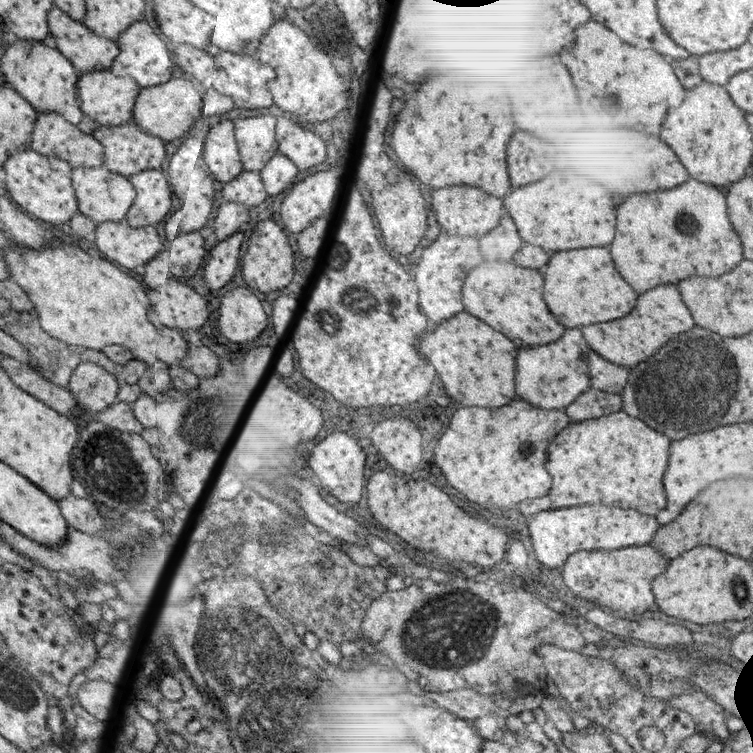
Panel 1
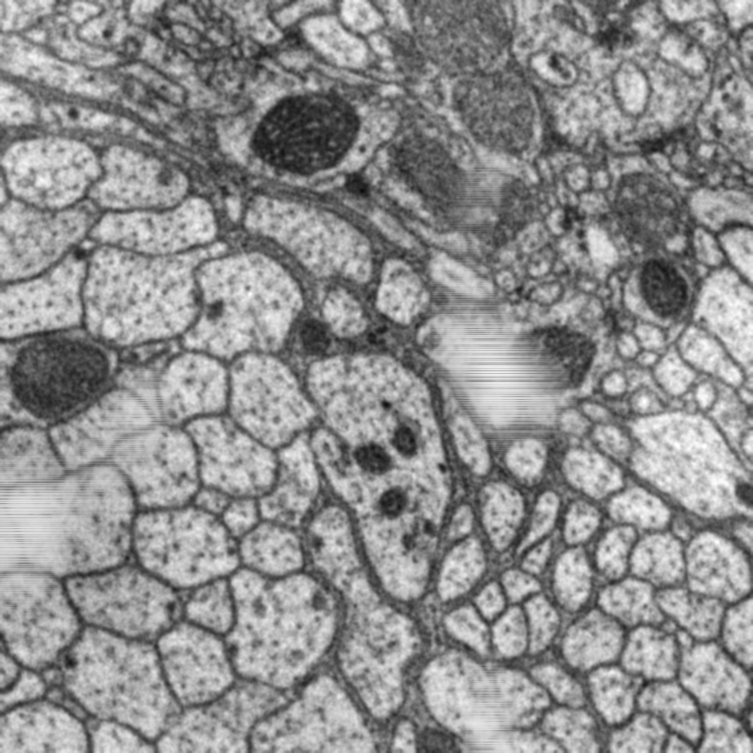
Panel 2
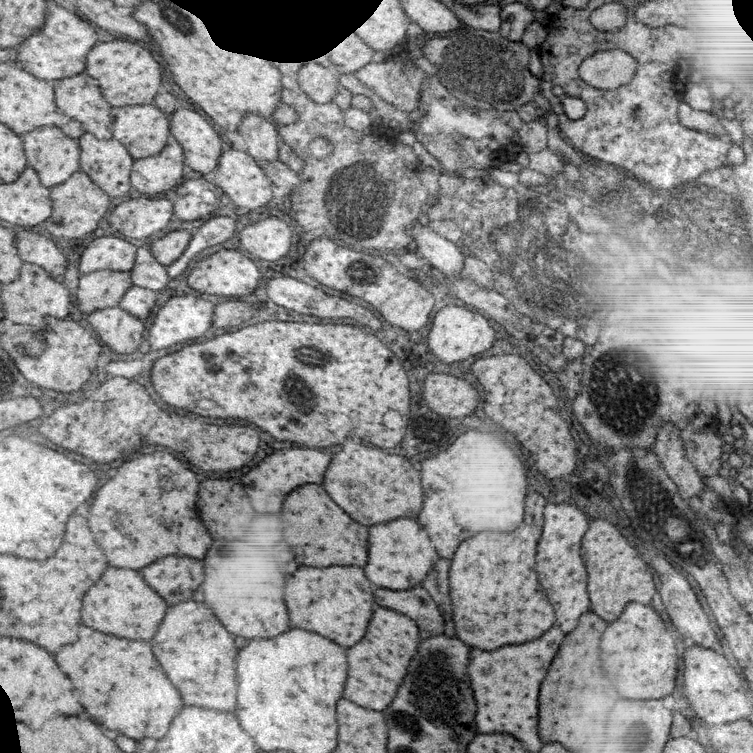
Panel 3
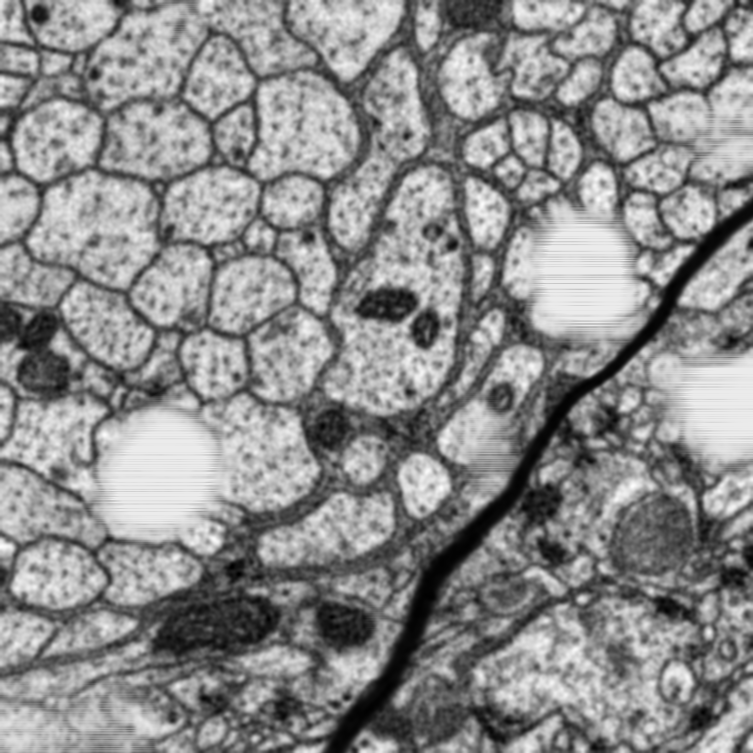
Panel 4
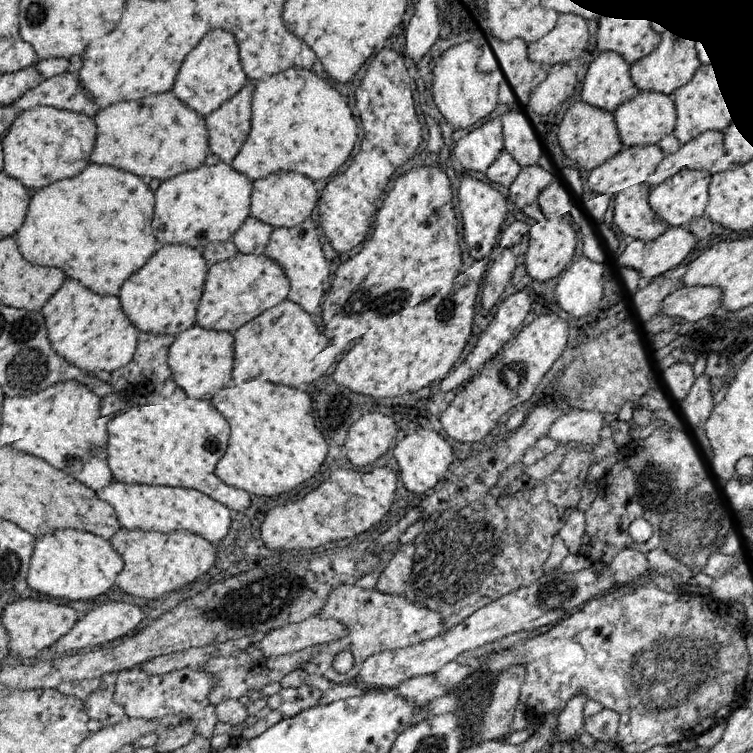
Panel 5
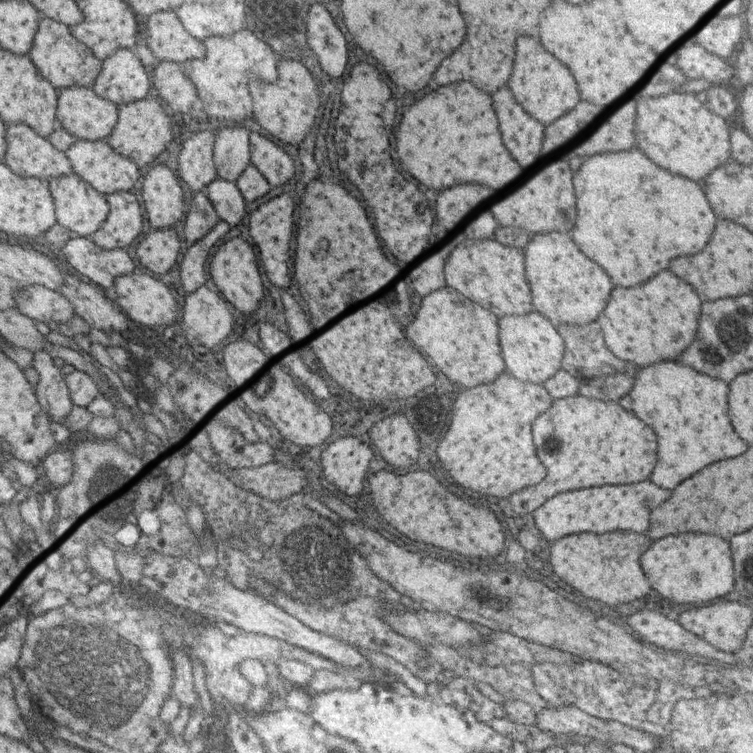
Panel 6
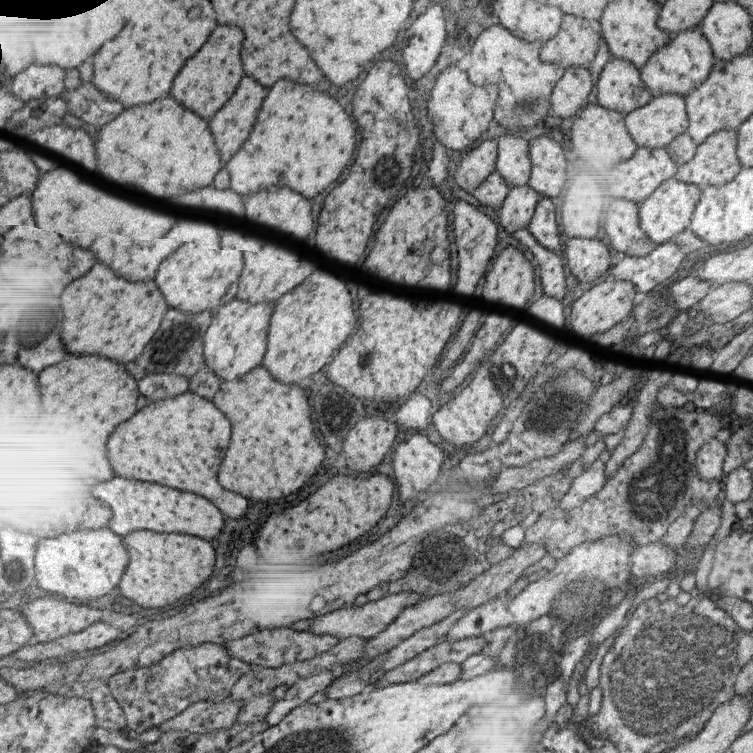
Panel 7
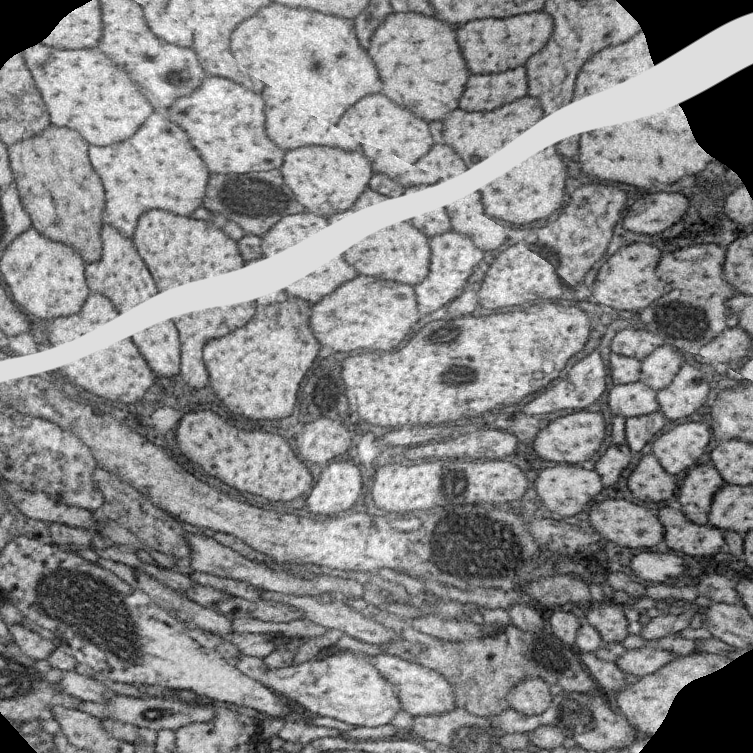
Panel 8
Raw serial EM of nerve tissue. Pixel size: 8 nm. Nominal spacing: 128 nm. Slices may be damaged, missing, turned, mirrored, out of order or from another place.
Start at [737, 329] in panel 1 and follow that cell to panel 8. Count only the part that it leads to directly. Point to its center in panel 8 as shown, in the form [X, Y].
[199, 22]

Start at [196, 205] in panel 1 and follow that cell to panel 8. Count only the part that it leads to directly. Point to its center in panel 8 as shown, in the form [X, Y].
[677, 451]

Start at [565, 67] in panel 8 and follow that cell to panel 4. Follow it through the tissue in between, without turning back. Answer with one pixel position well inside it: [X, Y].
[245, 0]

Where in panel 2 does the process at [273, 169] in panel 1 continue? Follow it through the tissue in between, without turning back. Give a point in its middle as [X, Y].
[491, 599]

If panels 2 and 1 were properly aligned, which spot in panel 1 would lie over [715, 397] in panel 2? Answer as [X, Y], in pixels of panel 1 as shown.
[49, 357]

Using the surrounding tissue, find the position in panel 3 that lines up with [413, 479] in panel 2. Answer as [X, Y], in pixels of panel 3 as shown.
[269, 359]

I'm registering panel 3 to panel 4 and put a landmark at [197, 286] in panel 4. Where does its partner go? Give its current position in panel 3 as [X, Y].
[325, 577]

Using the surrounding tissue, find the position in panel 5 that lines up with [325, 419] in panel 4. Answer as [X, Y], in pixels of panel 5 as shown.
[332, 399]

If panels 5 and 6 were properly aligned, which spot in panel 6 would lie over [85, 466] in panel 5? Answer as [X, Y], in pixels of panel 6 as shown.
[681, 470]

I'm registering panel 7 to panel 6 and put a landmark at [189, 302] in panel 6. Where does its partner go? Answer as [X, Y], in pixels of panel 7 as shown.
[554, 310]

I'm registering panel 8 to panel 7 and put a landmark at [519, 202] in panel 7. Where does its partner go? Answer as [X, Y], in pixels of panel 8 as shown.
[640, 391]

